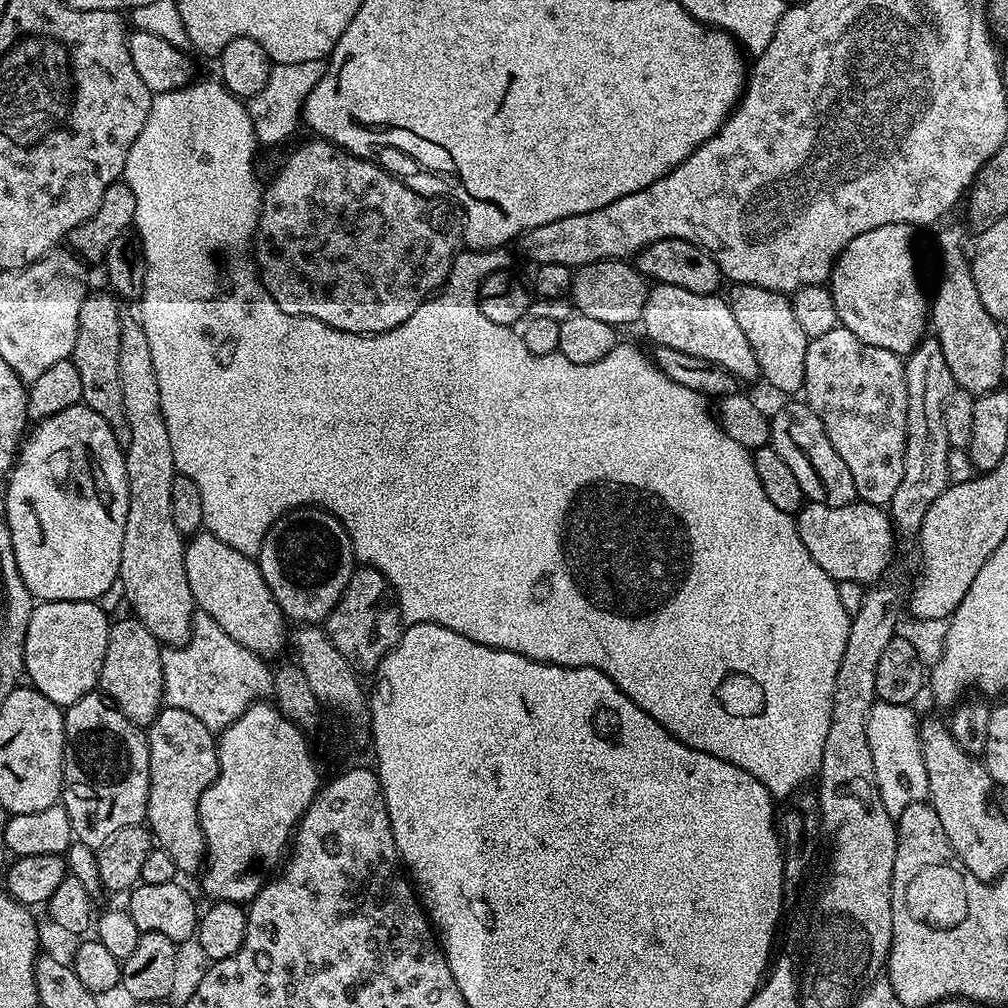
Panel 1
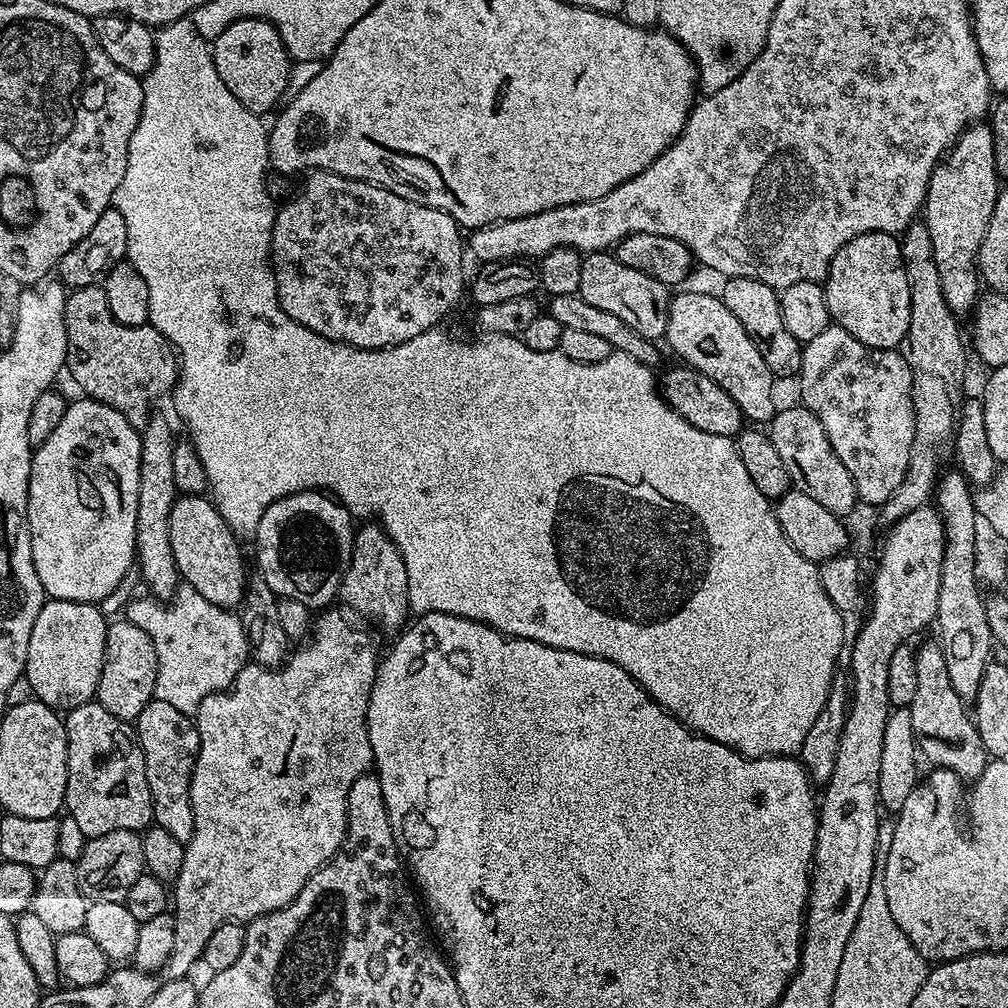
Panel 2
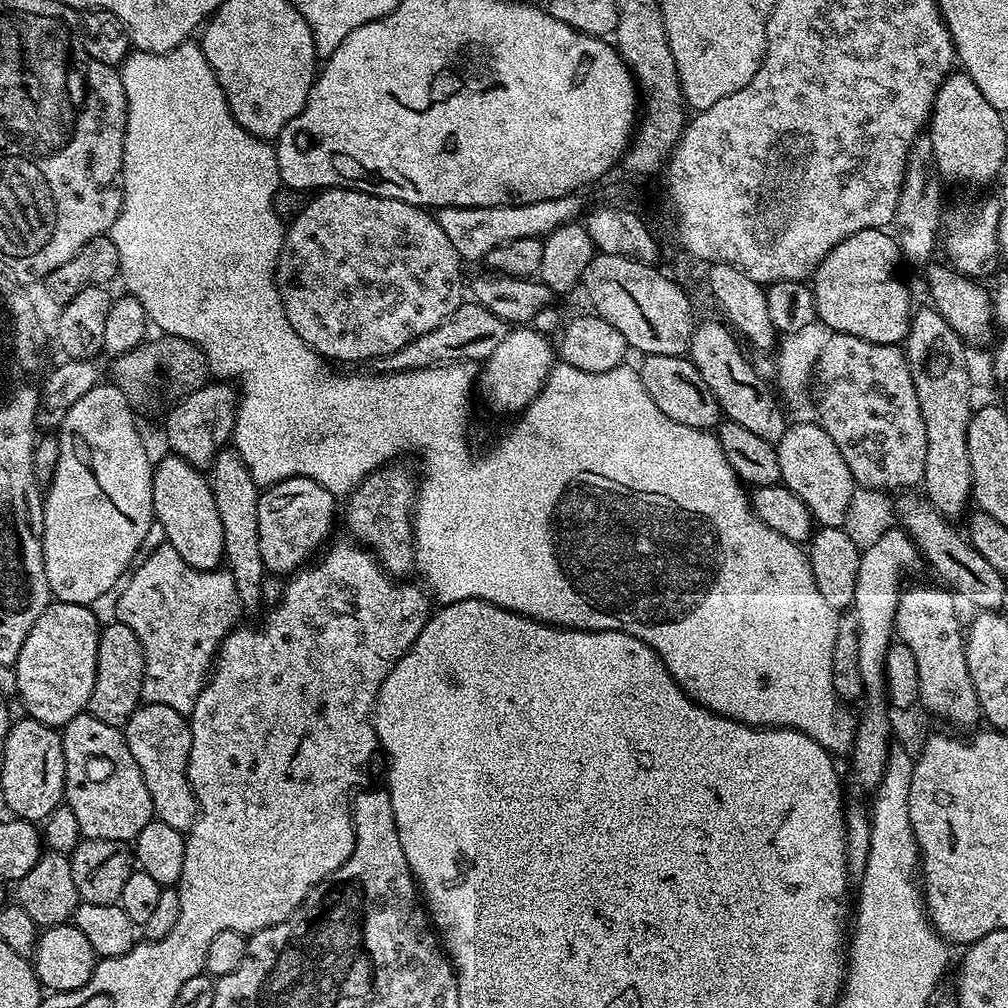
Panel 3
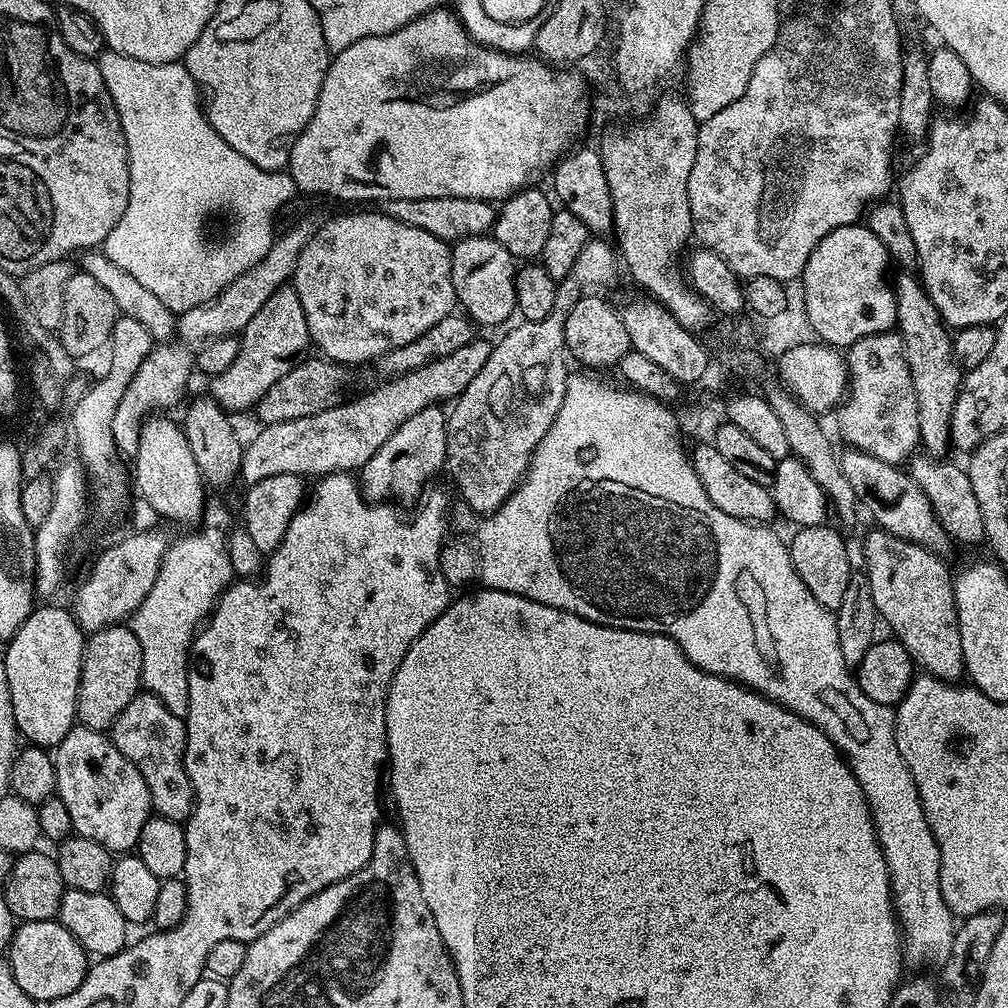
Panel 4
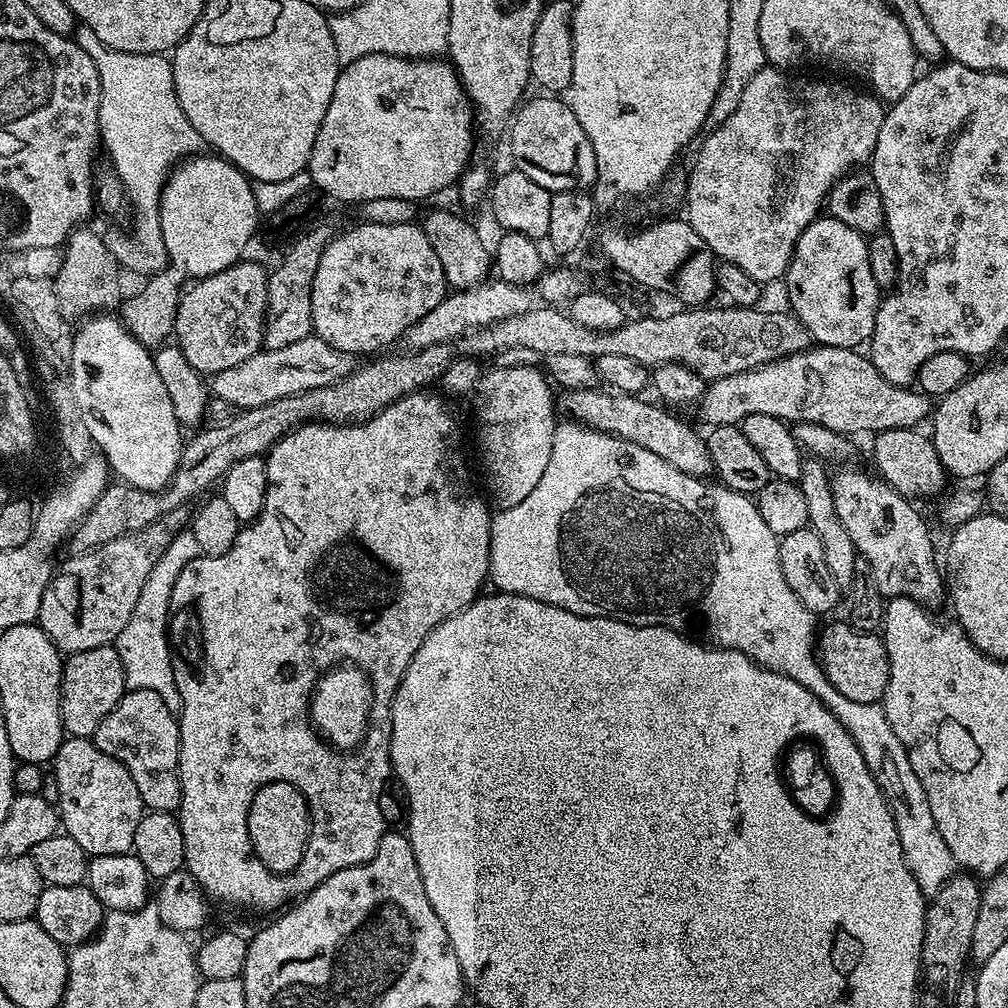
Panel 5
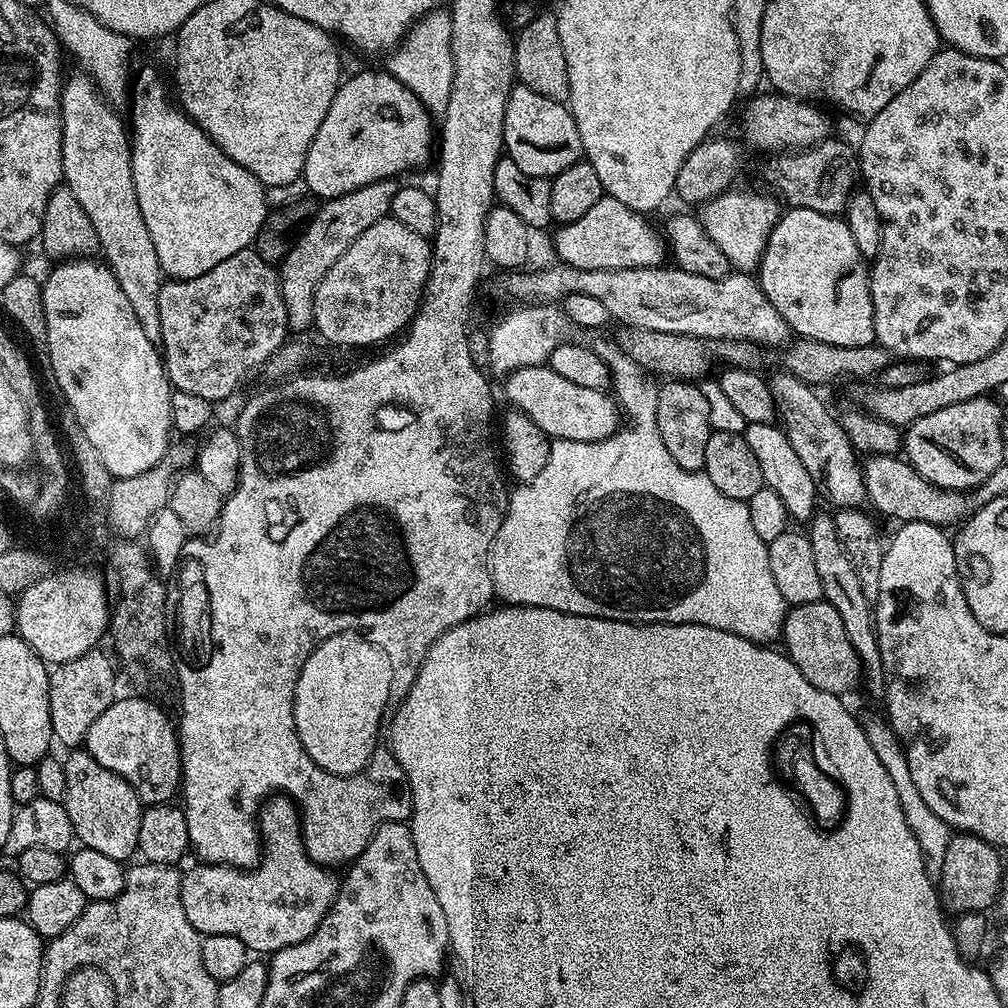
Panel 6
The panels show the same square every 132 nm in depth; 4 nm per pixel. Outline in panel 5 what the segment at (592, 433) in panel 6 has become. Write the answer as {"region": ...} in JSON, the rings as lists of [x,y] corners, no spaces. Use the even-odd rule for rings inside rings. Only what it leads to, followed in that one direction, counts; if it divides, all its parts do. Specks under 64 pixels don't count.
{"region":[[[596,388],[565,391],[562,395],[564,397],[559,397],[559,407],[561,409],[564,407],[564,412],[568,415],[565,417],[575,418],[594,429],[595,432],[606,432],[610,436],[618,436],[650,450],[650,454],[658,454],[658,458],[670,462],[670,466],[682,470],[682,474],[701,478],[713,475],[707,439],[703,435],[699,436],[686,421],[679,420],[672,413],[675,411],[659,403],[656,405],[648,400],[640,400],[644,398],[639,395],[625,396],[613,394],[611,391],[608,391],[609,393],[600,391]]]}

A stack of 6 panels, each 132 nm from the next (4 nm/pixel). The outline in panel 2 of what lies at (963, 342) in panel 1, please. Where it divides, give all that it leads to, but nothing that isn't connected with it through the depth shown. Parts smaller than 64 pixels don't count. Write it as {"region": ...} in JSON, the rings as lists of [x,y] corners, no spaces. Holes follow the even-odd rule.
{"region":[[[984,122],[970,125],[932,171],[928,198],[922,209],[922,223],[930,230],[942,294],[946,294],[946,302],[955,314],[971,313],[981,295],[978,254],[1001,187],[1002,177],[996,173],[994,158],[994,134]]]}

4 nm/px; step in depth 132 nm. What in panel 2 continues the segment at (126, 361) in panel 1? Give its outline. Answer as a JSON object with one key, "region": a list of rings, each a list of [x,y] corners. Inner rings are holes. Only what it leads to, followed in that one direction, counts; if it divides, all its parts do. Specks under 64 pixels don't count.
{"region":[[[149,418],[140,432],[140,482],[138,488],[138,522],[136,523],[136,558],[140,576],[156,598],[168,598],[180,587],[180,571],[170,550],[170,510],[178,495],[174,482],[174,450],[178,443],[172,437],[168,420]]]}

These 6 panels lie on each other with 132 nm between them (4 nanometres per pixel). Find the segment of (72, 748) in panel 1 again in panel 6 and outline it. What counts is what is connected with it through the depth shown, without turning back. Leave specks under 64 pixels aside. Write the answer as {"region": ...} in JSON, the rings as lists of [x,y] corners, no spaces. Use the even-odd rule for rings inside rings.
{"region":[[[72,750],[67,753],[64,760],[66,770],[66,798],[63,800],[66,814],[70,814],[72,823],[72,835],[83,847],[90,850],[98,850],[101,854],[106,854],[109,858],[121,862],[128,862],[137,855],[139,846],[139,824],[142,813],[142,805],[138,794],[131,788],[125,780],[114,770],[106,770],[94,759],[87,750]]]}

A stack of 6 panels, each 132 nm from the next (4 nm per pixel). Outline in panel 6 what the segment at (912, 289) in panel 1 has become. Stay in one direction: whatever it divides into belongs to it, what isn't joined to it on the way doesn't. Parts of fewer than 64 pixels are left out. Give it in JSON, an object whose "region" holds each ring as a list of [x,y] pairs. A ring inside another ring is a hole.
{"region":[[[788,208],[787,211],[781,215],[776,225],[773,226],[770,238],[764,247],[764,252],[760,256],[760,266],[758,269],[760,288],[766,294],[768,301],[774,306],[774,310],[778,310],[778,314],[782,314],[782,318],[786,318],[786,322],[792,327],[793,333],[795,333],[797,337],[805,340],[830,342],[830,346],[866,346],[875,341],[874,306],[870,298],[870,286],[868,285],[869,275],[869,265],[866,263],[863,254],[858,250],[858,246],[854,246],[854,238],[850,235],[848,223],[840,216],[818,214],[818,210],[810,210],[809,208]]]}

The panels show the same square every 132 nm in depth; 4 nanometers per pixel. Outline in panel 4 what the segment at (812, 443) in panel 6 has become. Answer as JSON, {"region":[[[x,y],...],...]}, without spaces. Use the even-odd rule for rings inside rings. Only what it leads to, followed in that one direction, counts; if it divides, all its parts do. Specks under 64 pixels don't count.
{"region":[[[873,531],[864,540],[863,571],[868,578],[870,594],[874,594],[877,617],[892,627],[891,635],[910,653],[912,663],[917,669],[923,670],[927,675],[937,676],[940,680],[959,681],[965,675],[965,671],[953,573],[951,571],[948,573],[947,566],[940,561],[941,557],[932,548],[924,548],[914,541],[903,540],[886,531]]]}

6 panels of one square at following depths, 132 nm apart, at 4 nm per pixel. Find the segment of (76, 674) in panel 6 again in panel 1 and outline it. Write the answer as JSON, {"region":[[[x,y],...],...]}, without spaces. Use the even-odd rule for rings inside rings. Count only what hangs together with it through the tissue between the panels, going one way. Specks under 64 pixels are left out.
{"region":[[[135,618],[128,620],[113,619],[108,625],[108,641],[106,642],[106,658],[100,671],[99,691],[130,722],[147,726],[154,722],[164,704],[164,679],[162,678],[162,662],[160,641],[142,626]]]}

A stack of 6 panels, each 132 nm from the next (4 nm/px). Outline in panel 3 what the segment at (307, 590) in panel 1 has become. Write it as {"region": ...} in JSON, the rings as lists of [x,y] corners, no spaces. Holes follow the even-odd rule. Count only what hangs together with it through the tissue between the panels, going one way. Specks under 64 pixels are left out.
{"region":[[[305,476],[286,478],[277,484],[267,485],[259,493],[259,499],[258,539],[265,573],[281,578],[287,577],[289,574],[295,574],[301,571],[333,539],[332,527],[335,526],[336,520],[338,524],[338,500],[330,490],[318,486],[318,482],[314,482]]]}

